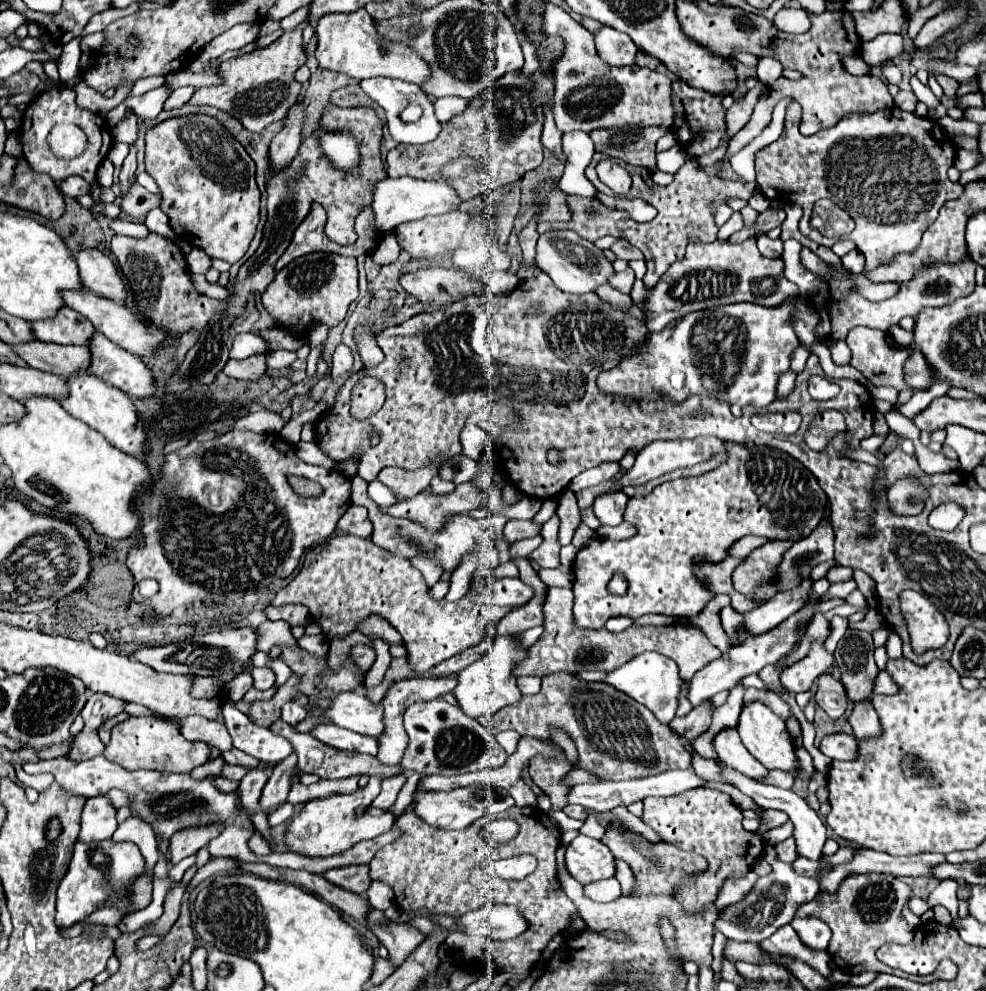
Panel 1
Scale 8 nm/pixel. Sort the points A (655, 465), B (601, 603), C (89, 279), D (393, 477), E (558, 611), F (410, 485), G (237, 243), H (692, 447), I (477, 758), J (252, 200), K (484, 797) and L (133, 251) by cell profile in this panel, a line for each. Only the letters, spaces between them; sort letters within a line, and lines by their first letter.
A H
B
C
D F
E
G J
I
K
L

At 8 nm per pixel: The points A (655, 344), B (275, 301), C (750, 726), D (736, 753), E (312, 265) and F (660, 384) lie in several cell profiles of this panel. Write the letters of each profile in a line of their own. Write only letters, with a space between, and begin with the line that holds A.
A F
B E
C
D

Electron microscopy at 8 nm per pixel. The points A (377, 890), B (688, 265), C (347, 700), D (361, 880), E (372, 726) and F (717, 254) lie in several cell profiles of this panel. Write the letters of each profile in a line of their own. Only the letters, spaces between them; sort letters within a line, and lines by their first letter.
A
B F
C E
D

